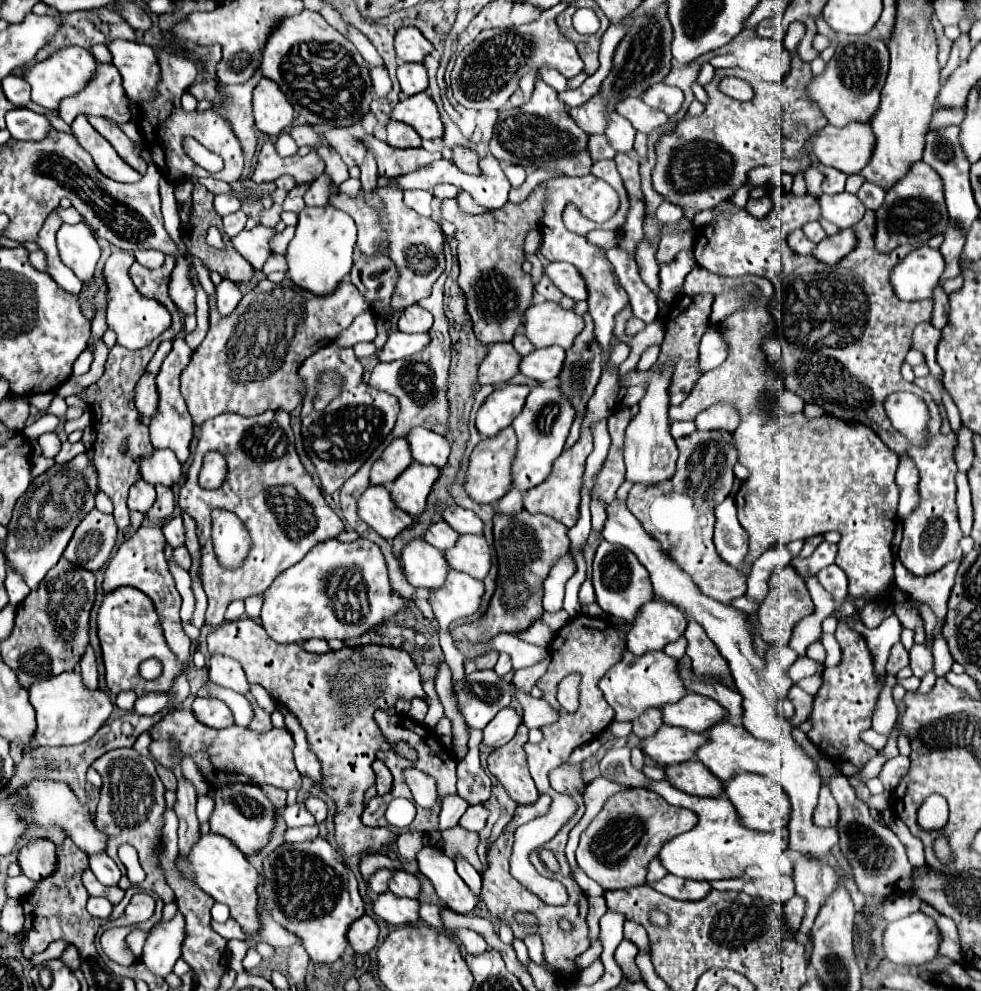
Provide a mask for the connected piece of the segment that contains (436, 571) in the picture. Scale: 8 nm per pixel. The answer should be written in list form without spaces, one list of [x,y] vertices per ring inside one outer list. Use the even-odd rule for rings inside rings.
[[[423,539],[409,541],[401,551],[401,565],[413,587],[437,589],[447,575],[447,561],[439,549]]]

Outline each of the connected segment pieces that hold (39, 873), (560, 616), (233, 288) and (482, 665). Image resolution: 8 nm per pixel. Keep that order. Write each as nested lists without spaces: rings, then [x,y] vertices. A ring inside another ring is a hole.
[[[31,841],[19,851],[19,865],[29,879],[43,879],[55,867],[55,845],[51,841]]]
[[[561,609],[561,611],[555,611],[555,613],[547,613],[547,611],[545,611],[545,613],[539,617],[539,621],[541,621],[541,623],[547,623],[553,631],[559,631],[559,629],[569,621],[569,615],[567,615],[567,611],[563,611],[563,609]]]
[[[221,281],[217,285],[217,311],[221,315],[229,315],[237,307],[239,299],[241,299],[241,291],[235,283]]]
[[[489,651],[489,653],[485,653],[485,655],[481,655],[481,657],[477,657],[477,659],[471,659],[467,665],[465,665],[465,673],[471,673],[471,671],[475,671],[475,669],[493,669],[495,667],[495,663],[497,663],[497,653],[495,651]]]

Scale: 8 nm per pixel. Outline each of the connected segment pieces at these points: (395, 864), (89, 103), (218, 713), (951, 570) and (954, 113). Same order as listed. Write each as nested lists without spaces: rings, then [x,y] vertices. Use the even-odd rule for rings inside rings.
[[[365,853],[365,855],[361,857],[359,869],[361,869],[361,875],[363,875],[365,879],[367,879],[371,873],[379,871],[379,869],[399,869],[399,871],[405,871],[399,859],[389,859],[387,855],[381,855],[381,853]]]
[[[99,63],[93,77],[79,93],[61,99],[57,113],[69,125],[79,113],[101,115],[115,123],[127,123],[131,119],[131,109],[117,69],[111,63]]]
[[[195,697],[191,709],[193,715],[207,727],[227,727],[233,723],[233,715],[225,703],[213,703],[211,699]]]
[[[899,558],[894,560],[895,585],[903,591],[909,591],[909,595],[913,595],[913,599],[917,599],[919,603],[931,607],[931,611],[937,617],[937,623],[935,623],[935,629],[931,635],[931,645],[927,645],[929,649],[933,647],[933,643],[945,623],[947,599],[949,599],[949,593],[953,587],[957,567],[959,565],[945,565],[939,573],[933,573],[927,577],[913,577]]]
[[[963,107],[961,109],[939,109],[931,117],[929,131],[949,127],[949,125],[959,125],[959,121],[963,121]]]

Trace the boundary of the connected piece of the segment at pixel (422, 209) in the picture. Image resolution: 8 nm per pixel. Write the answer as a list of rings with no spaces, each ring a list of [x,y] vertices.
[[[405,191],[405,203],[421,215],[431,213],[431,199],[433,195],[427,191]]]

